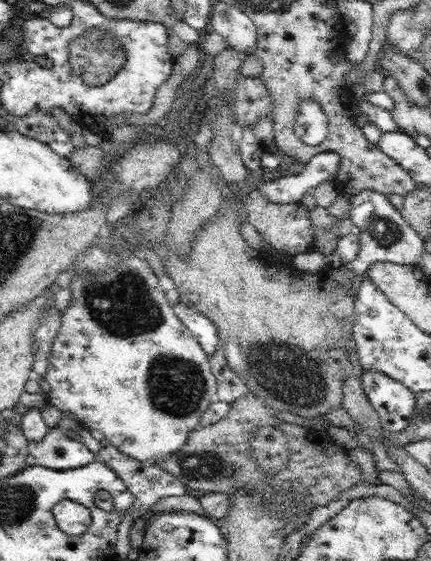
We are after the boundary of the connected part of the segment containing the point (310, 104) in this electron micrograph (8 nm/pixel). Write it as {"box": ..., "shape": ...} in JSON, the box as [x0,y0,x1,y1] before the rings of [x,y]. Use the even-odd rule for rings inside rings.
{"box":[294,98,329,147],"shape":[[[306,98],[300,102],[295,122],[294,131],[306,145],[311,147],[319,145],[327,137],[329,129],[327,114],[313,98]]]}

